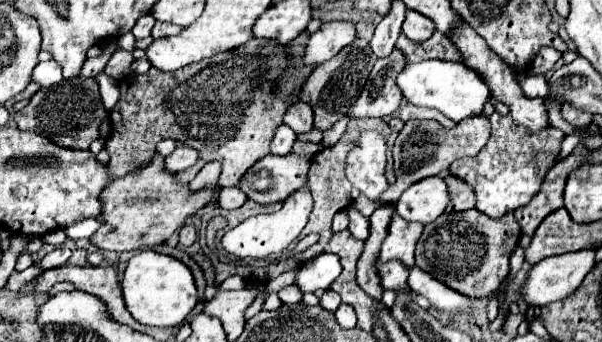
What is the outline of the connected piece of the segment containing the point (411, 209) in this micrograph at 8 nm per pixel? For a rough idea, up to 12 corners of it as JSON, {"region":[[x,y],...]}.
{"region":[[442,177],[414,183],[396,203],[406,221],[432,223],[450,203]]}

